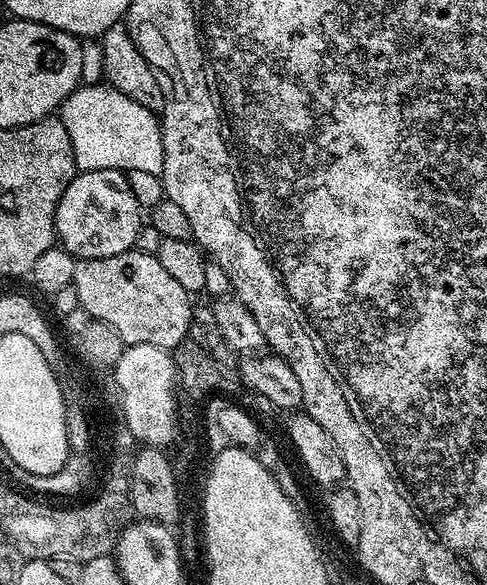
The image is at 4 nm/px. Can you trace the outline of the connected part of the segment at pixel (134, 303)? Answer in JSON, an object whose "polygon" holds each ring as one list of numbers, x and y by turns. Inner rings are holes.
{"polygon":[[132,250,113,254,113,258,76,260,71,287,77,290,79,308,91,319,113,326,124,345,144,344,174,350,188,339,191,320,193,324,192,293,161,266,156,255]]}

